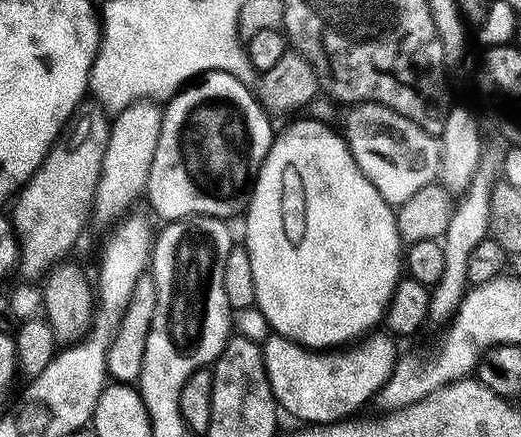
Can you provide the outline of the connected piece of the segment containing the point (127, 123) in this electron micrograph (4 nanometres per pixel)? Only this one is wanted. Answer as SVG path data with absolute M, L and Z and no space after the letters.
M139 100L111 120L109 142L105 146L105 158L101 162L101 174L95 191L94 223L111 226L122 220L128 215L130 204L146 189L153 154L157 150L157 138L161 138L162 121L163 108L150 100Z

